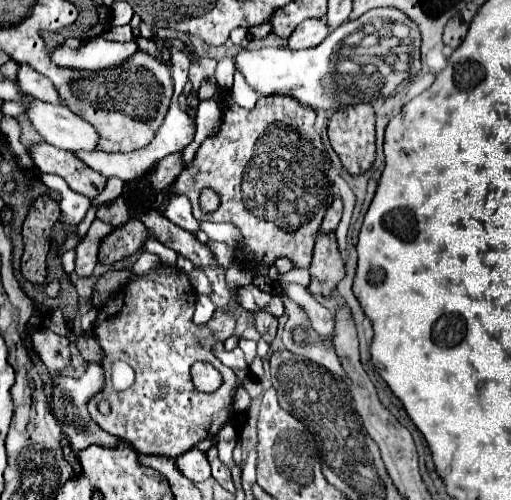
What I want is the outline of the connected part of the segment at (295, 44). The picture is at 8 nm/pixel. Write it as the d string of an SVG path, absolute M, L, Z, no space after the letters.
M305 20L303 24L299 24L295 28L295 32L291 34L291 38L287 40L287 46L293 50L303 50L303 48L313 48L317 44L321 44L329 34L329 28L325 24L325 20Z

